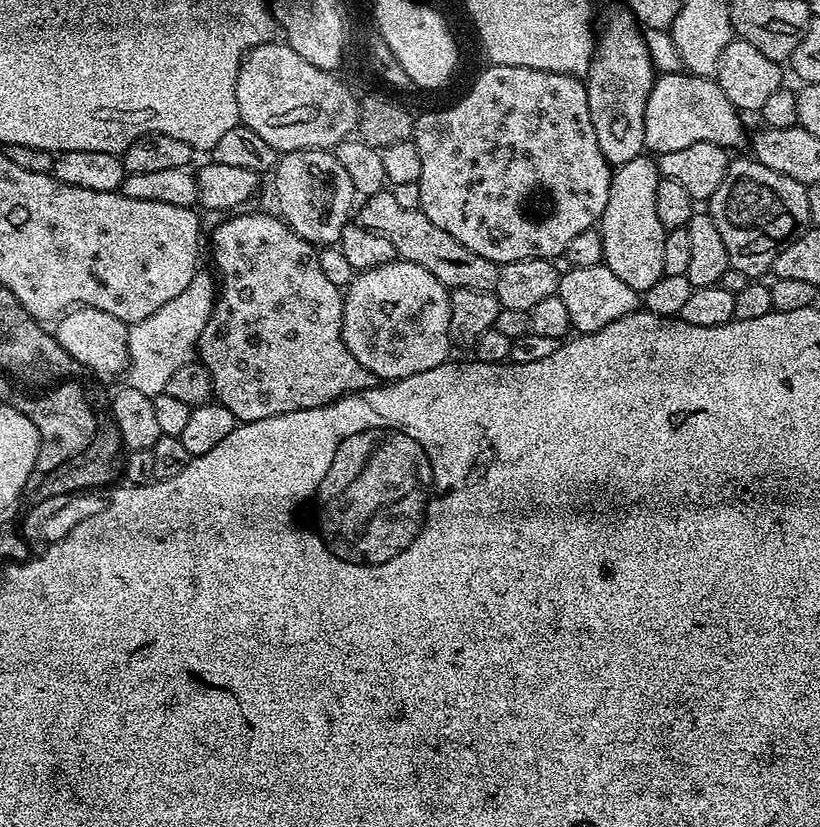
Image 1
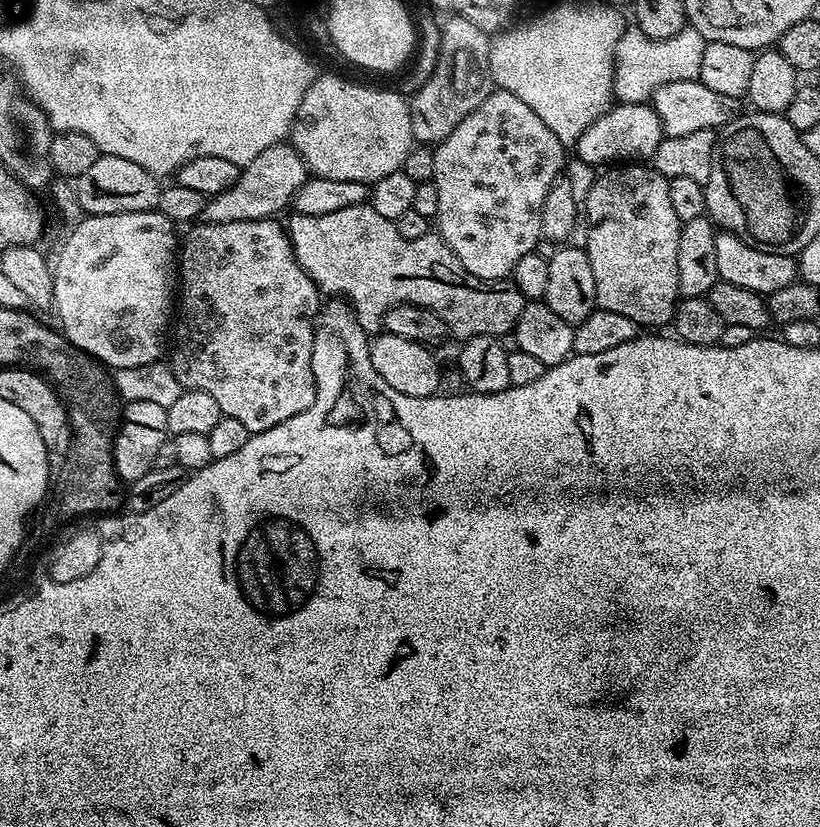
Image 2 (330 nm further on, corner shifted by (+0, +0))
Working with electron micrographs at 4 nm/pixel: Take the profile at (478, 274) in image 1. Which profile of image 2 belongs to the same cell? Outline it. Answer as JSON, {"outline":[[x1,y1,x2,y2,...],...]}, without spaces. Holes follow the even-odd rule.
{"outline":[[371,203,346,206,346,210,334,210,334,214,292,214,289,217,286,227,298,266,302,266,306,274,310,274,310,278,325,297,347,300,352,305,358,322,369,334,377,331,384,313,399,304,414,304,417,308,434,310,446,322,449,333,453,337,460,336,459,338,504,338,507,332,509,335,515,329,522,314,526,303,524,295,507,279,474,278,474,274,470,274,470,270,466,270,466,266,458,262,454,250,450,250,450,246,438,234,429,234,413,240,402,238,395,223,382,218,382,214,378,214,378,210,374,210]]}

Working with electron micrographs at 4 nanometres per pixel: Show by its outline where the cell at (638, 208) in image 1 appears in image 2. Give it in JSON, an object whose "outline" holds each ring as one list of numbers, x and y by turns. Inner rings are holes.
{"outline":[[628,162,604,171,597,175,590,186,590,198,586,198,584,203,588,215,586,251,590,267,594,269,596,303,606,310,614,310,614,314,626,314,626,318,641,326,671,325,676,305,682,299,678,286,678,238,681,222,670,203,668,179,644,162]]}

